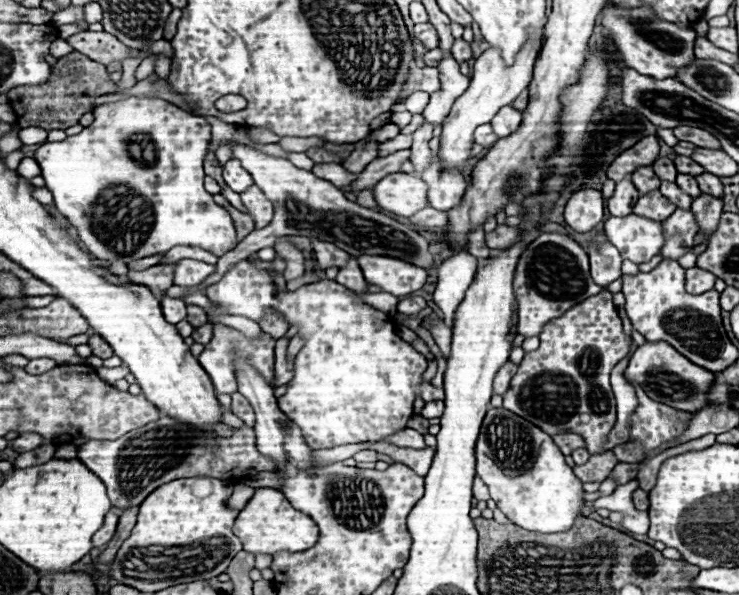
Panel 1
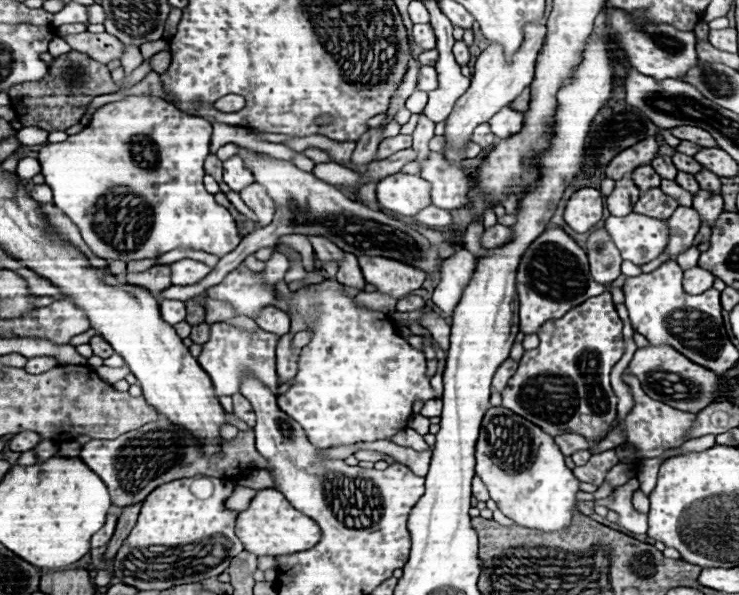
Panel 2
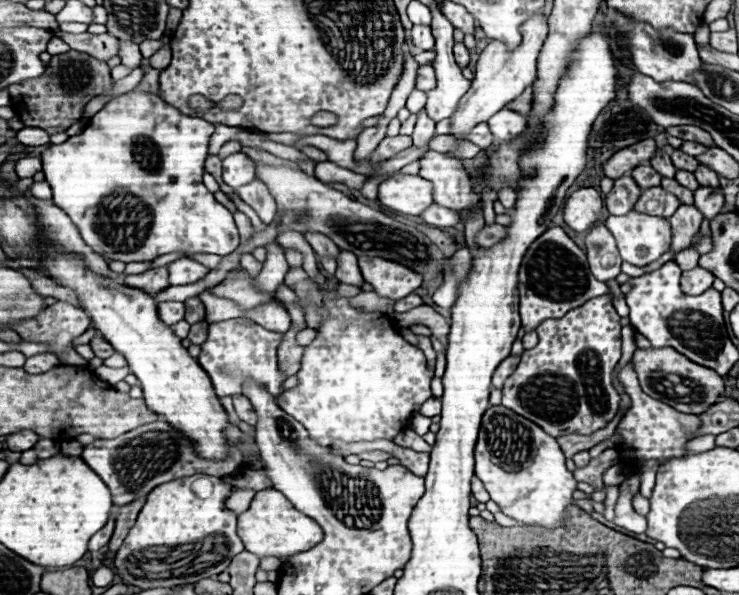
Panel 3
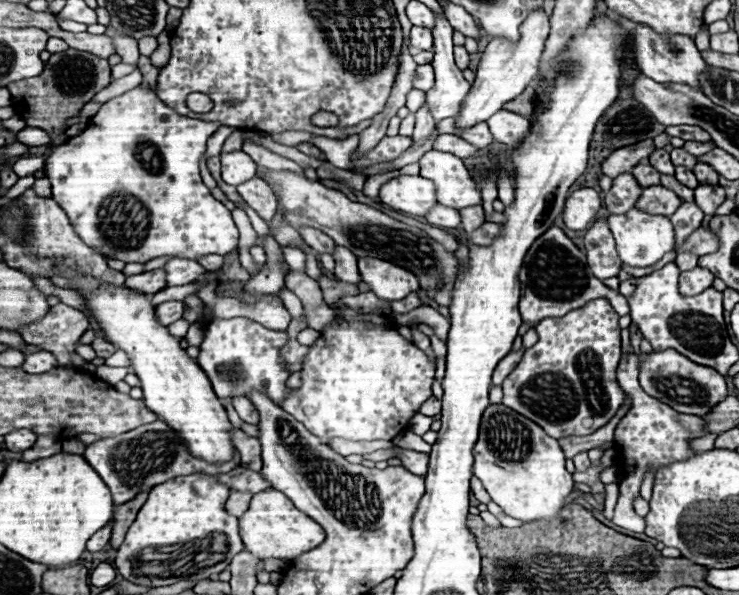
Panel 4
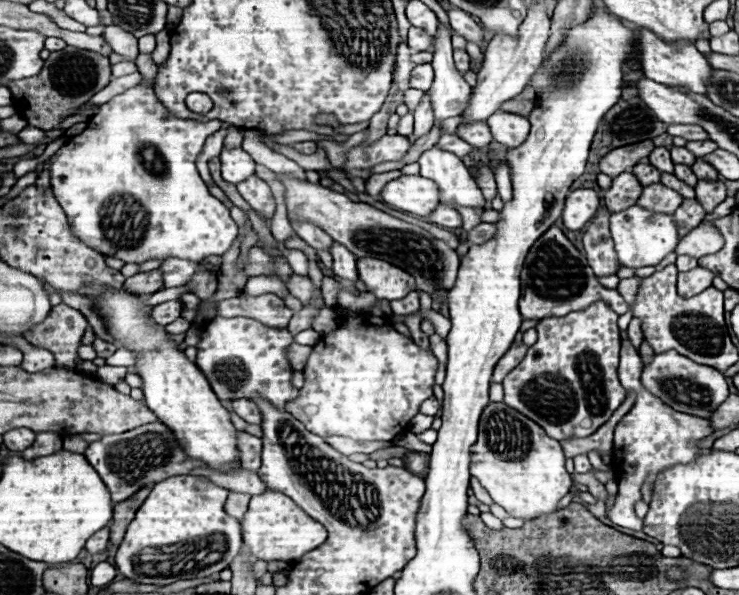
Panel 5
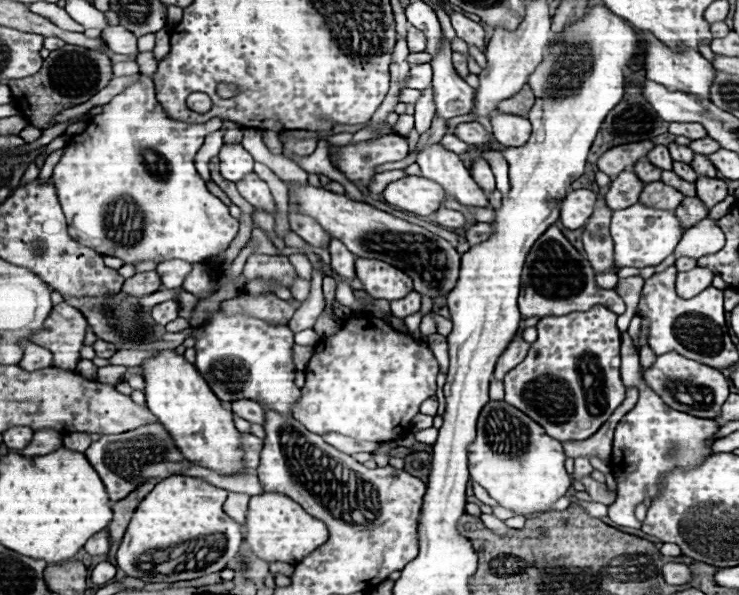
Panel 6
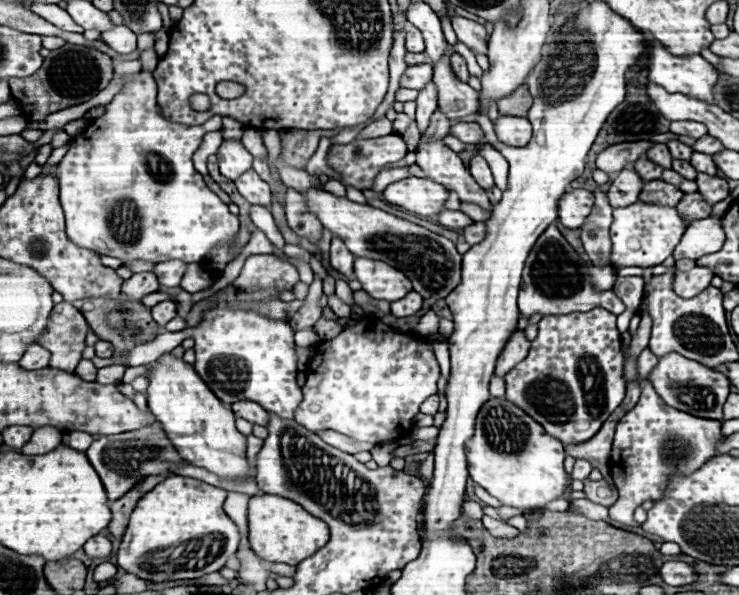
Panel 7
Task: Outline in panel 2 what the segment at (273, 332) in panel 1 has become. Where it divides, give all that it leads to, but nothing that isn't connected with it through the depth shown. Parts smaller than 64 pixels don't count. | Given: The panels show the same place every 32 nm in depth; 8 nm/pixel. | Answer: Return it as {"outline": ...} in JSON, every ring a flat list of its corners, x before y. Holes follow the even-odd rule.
{"outline":[[264,308,260,312,260,316,256,318,258,326,266,332,272,332,276,336,284,336,288,334,290,330,290,320,288,316,282,312,282,310,276,310,276,308]]}

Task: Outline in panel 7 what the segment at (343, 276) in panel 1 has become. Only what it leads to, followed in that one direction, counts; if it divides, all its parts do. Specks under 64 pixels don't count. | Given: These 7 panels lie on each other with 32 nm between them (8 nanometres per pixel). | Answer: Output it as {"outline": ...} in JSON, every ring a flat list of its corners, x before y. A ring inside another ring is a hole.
{"outline":[[332,238,332,246,330,246,330,264,334,270,338,270,340,274,352,278,354,274,354,260,356,256,352,256,352,252,348,252,348,248,344,248,344,242,340,242,340,238]]}

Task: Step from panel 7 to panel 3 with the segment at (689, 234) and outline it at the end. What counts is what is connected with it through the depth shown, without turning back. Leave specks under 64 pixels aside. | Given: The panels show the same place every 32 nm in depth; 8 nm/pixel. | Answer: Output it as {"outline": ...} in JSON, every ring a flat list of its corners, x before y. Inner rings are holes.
{"outline":[[696,234,694,240,692,240,692,246,694,246,700,254,706,254,706,252,712,250,712,238,710,238,710,236,700,236,700,234]]}

